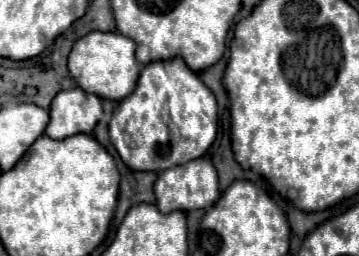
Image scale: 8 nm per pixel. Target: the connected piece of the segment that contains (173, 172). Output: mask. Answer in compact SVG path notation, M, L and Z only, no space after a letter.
M200 157L200 159L188 161L184 165L176 165L172 169L166 169L164 173L160 173L154 183L154 193L156 193L156 207L162 213L208 209L220 197L218 175L216 175L212 161L208 157Z

